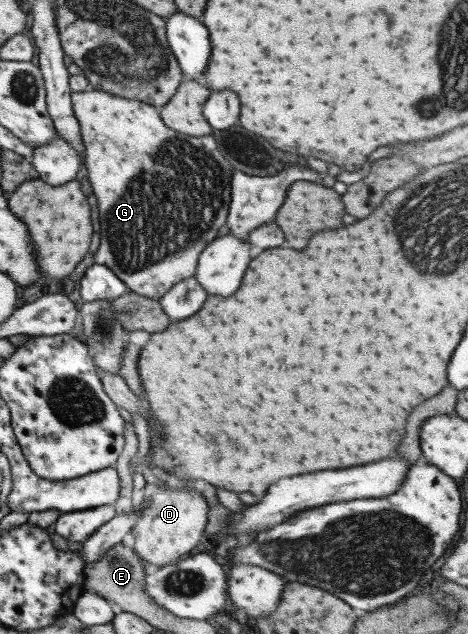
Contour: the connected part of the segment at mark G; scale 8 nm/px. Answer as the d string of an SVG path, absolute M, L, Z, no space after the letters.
M105 90L73 92L71 98L87 154L85 166L93 194L97 196L101 218L101 242L94 260L112 270L131 292L160 299L172 286L194 276L201 251L226 224L232 201L233 166L217 148L213 136L192 137L171 130L162 121L158 107L115 96Z

